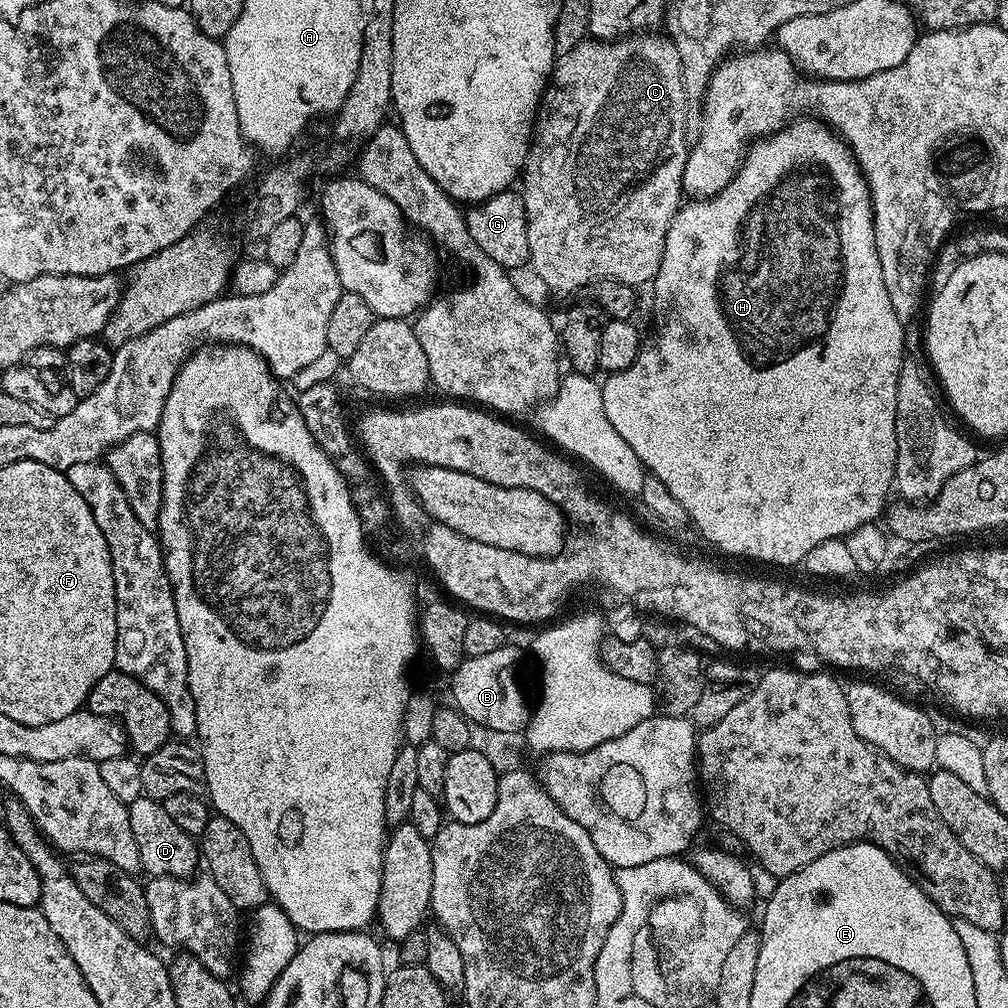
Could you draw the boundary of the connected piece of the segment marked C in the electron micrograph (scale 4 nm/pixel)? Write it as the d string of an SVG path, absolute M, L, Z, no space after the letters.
M629 34L621 36L618 40L598 40L595 38L586 38L582 42L578 42L578 46L574 46L574 50L563 53L557 59L556 67L552 70L552 75L548 81L548 86L544 90L544 96L540 99L540 110L536 117L534 131L532 133L532 142L528 150L528 158L524 162L522 169L522 184L524 180L524 188L522 187L522 195L526 202L526 218L528 219L528 237L530 238L530 258L528 264L530 268L536 271L536 276L549 288L552 292L576 292L579 288L587 289L596 280L617 280L618 282L626 282L633 286L647 285L655 280L658 274L658 266L662 262L662 254L664 253L664 243L666 242L666 234L670 230L670 222L676 216L676 211L682 206L682 197L684 196L684 187L682 186L682 174L686 170L686 158L690 147L690 136L688 140L688 103L690 97L686 89L684 89L684 79L682 78L682 62L680 55L676 49L676 41L667 35L652 36L656 34Z

